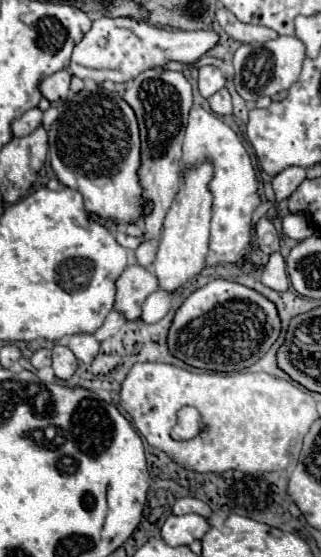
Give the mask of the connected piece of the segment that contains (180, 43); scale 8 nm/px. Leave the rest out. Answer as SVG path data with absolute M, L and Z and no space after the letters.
M101 17L93 21L93 27L85 33L85 37L75 45L71 55L71 73L75 77L91 77L101 83L105 79L111 81L129 81L137 77L141 71L159 67L167 61L195 63L207 51L219 45L219 35L211 29L201 31L167 31L159 27L151 27L149 23L137 23L133 19L109 19Z

